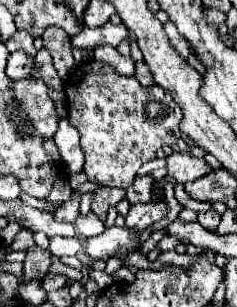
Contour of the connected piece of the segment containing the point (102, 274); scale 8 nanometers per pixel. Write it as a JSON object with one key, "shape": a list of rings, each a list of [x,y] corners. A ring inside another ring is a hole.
{"shape":[[[90,268],[88,270],[88,275],[97,283],[101,290],[105,290],[114,283],[112,276],[107,274],[105,271],[98,271]]]}

